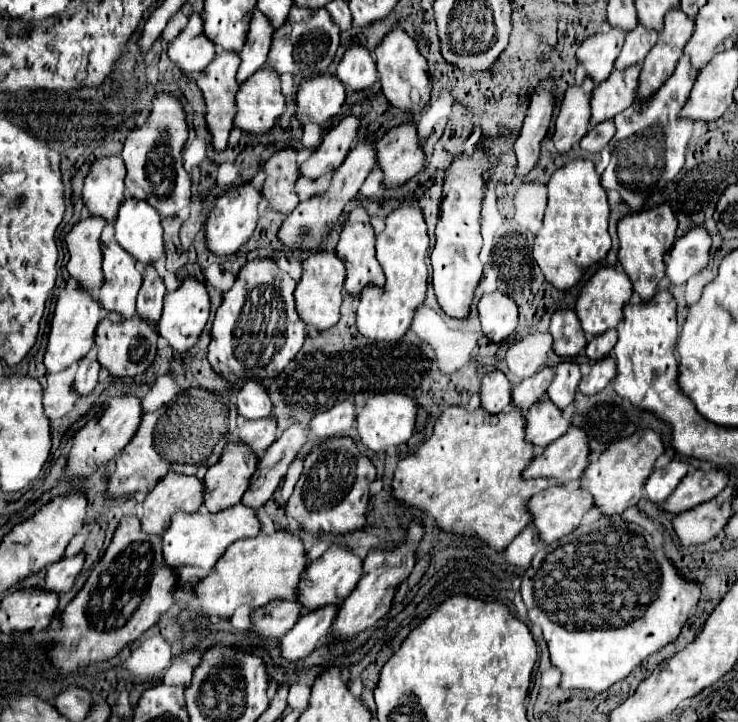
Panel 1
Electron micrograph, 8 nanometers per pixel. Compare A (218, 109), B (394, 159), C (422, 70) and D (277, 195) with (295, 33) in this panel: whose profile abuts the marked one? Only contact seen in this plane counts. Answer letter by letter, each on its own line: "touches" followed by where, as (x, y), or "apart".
A: apart
B: apart
C: apart
D: apart

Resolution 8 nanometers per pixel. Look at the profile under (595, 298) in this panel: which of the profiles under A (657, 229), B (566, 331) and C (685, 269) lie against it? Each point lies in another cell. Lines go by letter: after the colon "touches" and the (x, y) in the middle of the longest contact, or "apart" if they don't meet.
A: touches (630, 280)
B: touches (581, 325)
C: apart

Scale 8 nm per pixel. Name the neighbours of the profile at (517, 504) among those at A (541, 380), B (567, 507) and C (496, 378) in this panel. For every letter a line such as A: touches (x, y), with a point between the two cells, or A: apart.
A: touches (517, 409)
B: touches (529, 501)
C: touches (493, 413)

